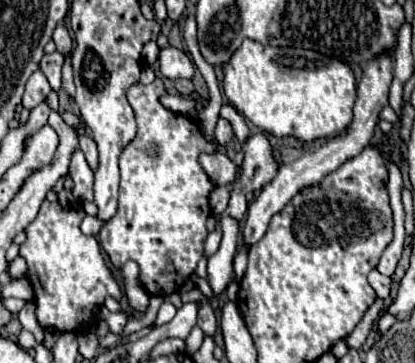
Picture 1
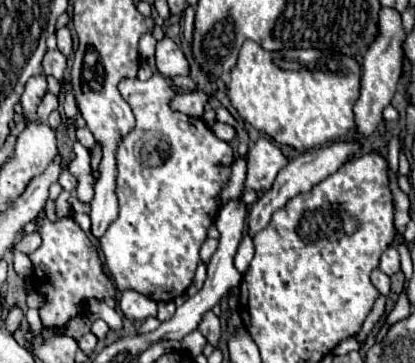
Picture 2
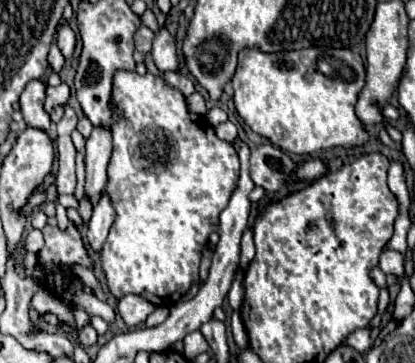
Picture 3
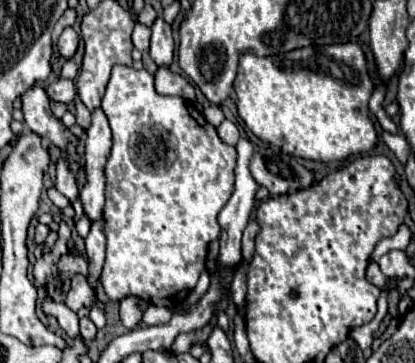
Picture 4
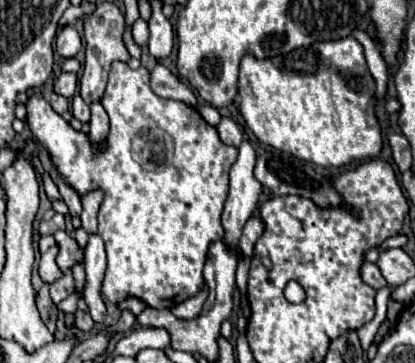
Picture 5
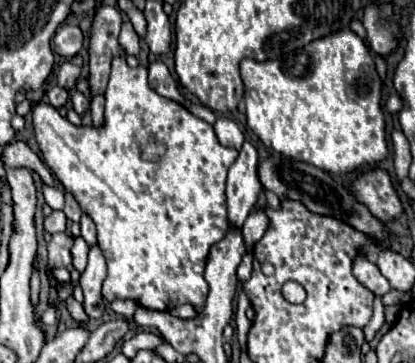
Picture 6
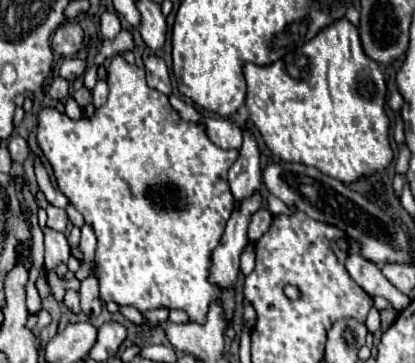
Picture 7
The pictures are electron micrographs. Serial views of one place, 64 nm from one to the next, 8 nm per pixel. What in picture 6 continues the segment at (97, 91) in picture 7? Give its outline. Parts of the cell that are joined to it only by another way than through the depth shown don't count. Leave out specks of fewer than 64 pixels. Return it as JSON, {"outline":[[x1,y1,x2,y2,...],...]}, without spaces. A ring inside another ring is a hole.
{"outline":[[104,96,92,98,90,110,92,110,92,124,96,124,96,128,100,128,100,124,104,124]]}

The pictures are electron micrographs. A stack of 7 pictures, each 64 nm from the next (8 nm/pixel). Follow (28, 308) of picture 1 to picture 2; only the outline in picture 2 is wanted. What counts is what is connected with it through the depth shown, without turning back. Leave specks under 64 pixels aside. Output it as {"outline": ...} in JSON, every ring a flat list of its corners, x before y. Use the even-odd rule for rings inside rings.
{"outline":[[29,308,25,313,26,321,33,335,40,333,43,330,43,325,39,317,39,311,34,308]]}

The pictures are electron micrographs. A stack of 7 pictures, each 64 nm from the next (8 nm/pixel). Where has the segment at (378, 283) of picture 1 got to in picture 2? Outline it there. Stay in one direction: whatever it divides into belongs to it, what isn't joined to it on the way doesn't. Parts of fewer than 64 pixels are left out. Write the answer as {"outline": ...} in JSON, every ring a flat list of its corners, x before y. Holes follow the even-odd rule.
{"outline":[[374,270,372,276,370,276,370,280,372,280,372,284,376,286,376,290,378,290,382,296,388,296,388,294,390,294,390,278,388,278,384,272]]}

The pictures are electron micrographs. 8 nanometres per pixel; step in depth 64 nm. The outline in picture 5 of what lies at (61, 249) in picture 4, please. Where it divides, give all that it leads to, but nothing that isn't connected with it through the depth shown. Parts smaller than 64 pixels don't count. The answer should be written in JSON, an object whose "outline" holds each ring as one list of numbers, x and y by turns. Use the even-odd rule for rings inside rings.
{"outline":[[54,244,48,252,44,252,42,254,42,258,40,258,40,264,38,264,38,274,40,274,40,278,46,282,46,284,52,284,54,280,58,280,60,276,62,276,62,272,60,272,60,268,56,266,56,254,58,254,58,244]]}

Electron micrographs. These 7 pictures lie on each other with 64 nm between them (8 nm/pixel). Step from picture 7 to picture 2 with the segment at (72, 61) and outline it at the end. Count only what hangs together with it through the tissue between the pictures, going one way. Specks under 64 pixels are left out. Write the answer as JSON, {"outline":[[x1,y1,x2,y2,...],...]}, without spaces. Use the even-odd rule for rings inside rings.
{"outline":[[46,92,42,104,38,106,38,112,36,112,36,114,38,114,38,120,36,120,36,122,46,122,46,120,48,120,48,114,50,114,52,110,56,110,56,106,58,106,58,96]]}

